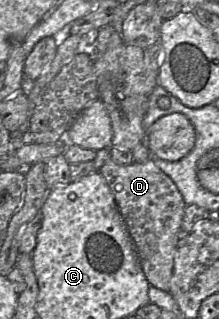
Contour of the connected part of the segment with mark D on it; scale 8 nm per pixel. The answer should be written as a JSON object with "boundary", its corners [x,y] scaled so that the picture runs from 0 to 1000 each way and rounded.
{"boundary":[[[498,492],[447,539],[470,549],[511,599],[680,893],[772,915],[813,781],[804,746],[831,715],[849,649],[813,586],[689,495],[653,511],[607,505],[589,517],[553,517]]]}

